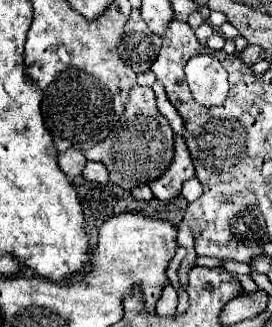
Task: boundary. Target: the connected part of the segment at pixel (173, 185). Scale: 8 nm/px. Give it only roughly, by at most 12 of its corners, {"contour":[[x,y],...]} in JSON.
{"contour":[[175,139],[171,167],[149,187],[157,201],[169,203],[183,183],[195,177],[189,149]]}

